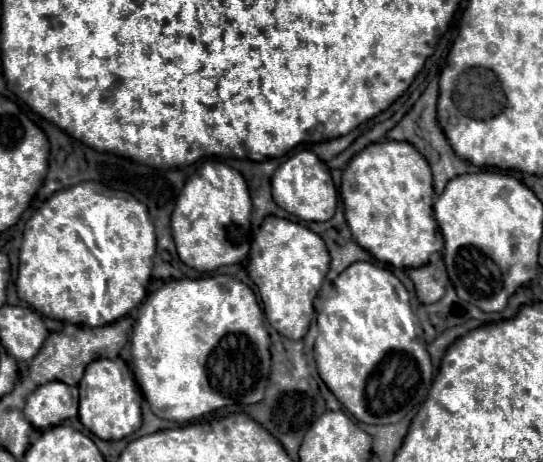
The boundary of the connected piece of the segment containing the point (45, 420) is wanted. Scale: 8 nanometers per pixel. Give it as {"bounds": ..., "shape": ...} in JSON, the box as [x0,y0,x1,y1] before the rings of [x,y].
{"bounds":[24,382,78,430],"shape":[[[46,382],[38,386],[24,406],[26,420],[38,428],[46,430],[58,426],[62,420],[74,418],[78,414],[78,386],[68,386],[64,382]]]}

